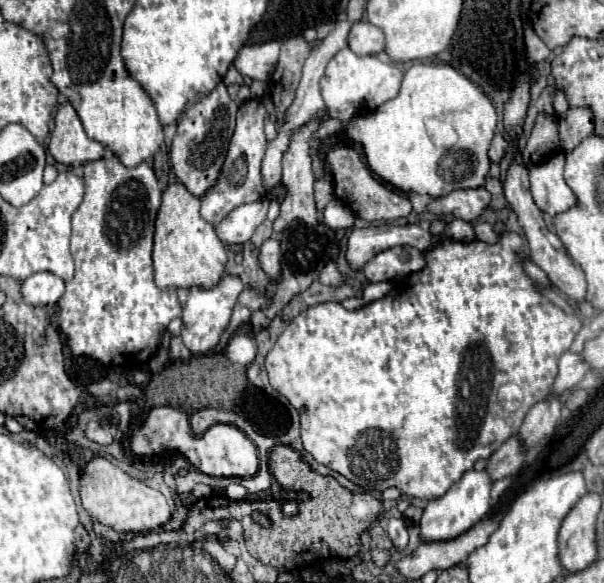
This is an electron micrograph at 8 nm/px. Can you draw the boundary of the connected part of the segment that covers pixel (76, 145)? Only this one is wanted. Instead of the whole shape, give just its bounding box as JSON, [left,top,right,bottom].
[48,102,104,168]

